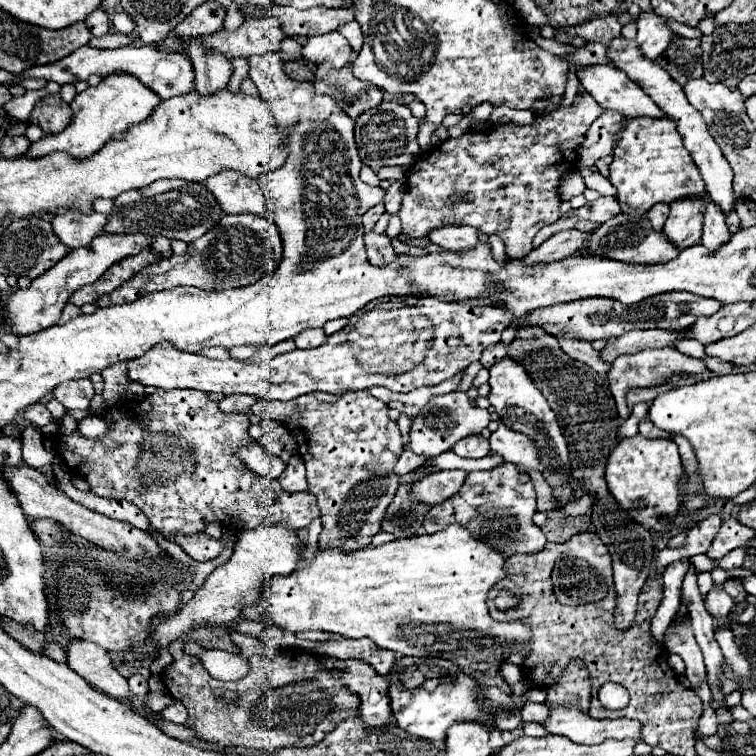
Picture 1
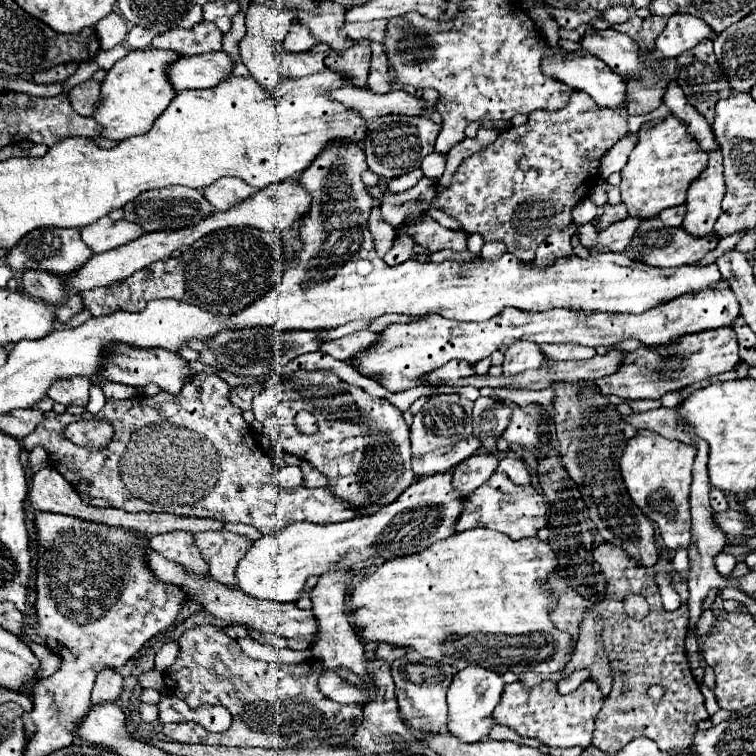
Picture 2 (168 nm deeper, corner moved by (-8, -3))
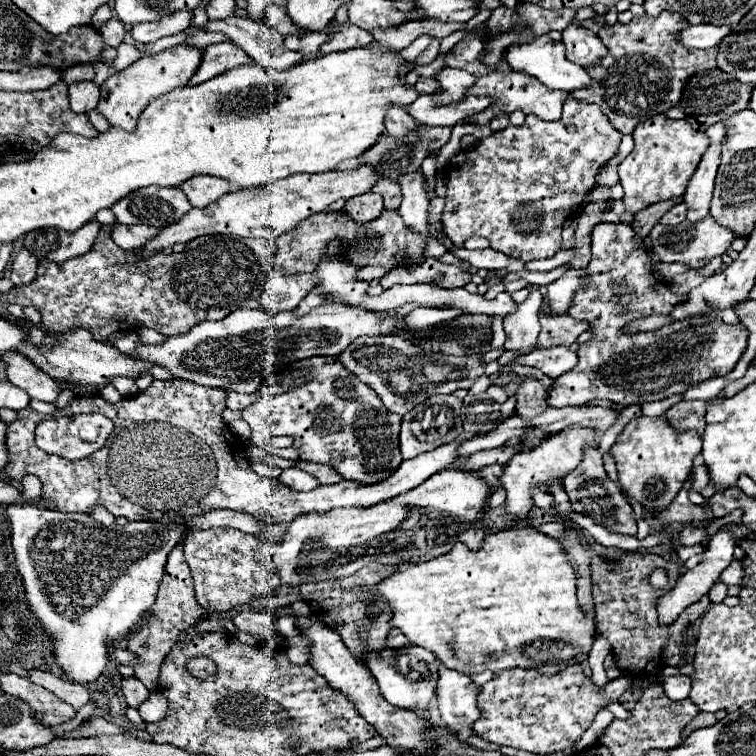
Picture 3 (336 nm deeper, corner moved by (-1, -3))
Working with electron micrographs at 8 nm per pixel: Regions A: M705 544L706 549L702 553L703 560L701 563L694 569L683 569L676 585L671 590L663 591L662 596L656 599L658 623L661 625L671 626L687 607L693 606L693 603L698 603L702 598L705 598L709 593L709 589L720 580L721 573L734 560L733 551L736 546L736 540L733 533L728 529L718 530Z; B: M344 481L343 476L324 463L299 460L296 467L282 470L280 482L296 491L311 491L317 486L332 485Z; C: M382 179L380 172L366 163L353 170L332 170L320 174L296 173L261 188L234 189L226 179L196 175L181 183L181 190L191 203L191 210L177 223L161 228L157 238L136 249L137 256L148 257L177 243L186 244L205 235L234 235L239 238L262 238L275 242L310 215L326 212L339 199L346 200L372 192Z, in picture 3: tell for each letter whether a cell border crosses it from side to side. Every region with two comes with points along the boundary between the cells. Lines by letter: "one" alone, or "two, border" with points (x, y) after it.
A: one
B: two, border (296, 467), (305, 470), (320, 483)
C: two, border (233, 188), (207, 206), (192, 208)

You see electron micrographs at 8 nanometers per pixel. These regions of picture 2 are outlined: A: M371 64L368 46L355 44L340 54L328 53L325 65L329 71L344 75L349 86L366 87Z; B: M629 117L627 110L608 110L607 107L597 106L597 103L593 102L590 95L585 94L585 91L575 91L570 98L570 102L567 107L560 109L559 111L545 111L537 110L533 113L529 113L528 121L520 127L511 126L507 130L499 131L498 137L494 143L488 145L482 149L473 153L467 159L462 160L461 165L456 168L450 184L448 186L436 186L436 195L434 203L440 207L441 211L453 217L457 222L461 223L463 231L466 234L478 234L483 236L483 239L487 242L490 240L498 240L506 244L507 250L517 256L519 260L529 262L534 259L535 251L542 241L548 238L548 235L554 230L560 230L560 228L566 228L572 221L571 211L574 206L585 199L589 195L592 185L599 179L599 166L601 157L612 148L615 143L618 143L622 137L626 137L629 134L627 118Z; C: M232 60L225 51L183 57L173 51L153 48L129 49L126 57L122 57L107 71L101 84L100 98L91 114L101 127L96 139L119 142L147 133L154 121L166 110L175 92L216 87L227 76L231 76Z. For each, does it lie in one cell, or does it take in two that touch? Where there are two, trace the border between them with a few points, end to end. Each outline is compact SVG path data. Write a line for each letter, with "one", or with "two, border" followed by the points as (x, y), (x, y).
A: one
B: one
C: two, border (181, 57), (173, 59), (164, 69), (164, 76), (174, 92)

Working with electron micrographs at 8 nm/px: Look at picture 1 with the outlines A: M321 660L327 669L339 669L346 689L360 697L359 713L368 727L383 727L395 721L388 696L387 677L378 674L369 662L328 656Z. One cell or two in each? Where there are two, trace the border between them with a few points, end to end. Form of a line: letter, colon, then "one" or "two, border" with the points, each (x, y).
A: one

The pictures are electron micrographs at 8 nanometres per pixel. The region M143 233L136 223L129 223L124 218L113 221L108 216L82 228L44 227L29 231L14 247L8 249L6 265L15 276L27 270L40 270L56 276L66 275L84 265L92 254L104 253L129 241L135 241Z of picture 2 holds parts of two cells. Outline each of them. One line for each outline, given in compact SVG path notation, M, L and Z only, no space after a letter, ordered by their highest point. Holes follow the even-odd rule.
M104 216L91 225L79 228L82 241L91 249L93 254L104 253L115 249L129 241L135 241L143 235L144 231L136 223L129 223L124 218L113 221Z
M44 227L29 231L7 251L6 265L12 269L15 276L27 270L40 270L56 276L70 274L84 265L93 254L82 241L79 228L60 227Z

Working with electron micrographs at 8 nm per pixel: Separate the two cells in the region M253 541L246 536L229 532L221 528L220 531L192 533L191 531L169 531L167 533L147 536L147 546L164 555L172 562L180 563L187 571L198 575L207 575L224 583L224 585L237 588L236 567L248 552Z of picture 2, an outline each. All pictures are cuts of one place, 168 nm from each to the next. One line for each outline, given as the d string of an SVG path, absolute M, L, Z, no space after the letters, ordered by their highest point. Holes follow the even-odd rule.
M220 531L195 533L196 546L208 560L209 577L237 588L236 567L248 552L253 541L246 536Z
M177 530L147 536L147 546L166 559L180 563L187 571L198 575L207 575L209 572L208 560L196 546L195 534L191 531Z

